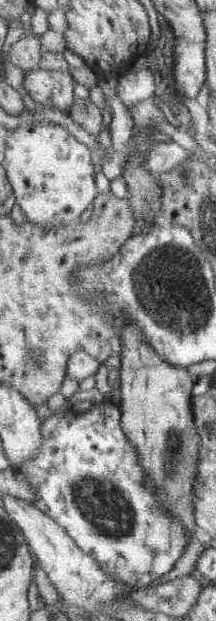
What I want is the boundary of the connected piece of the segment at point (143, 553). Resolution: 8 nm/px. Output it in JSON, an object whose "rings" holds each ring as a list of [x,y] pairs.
{"rings":[[[93,403],[88,411],[80,414],[71,410],[54,414],[43,422],[42,432],[42,450],[33,461],[21,466],[23,477],[31,481],[40,497],[33,503],[34,506],[57,521],[79,548],[93,555],[107,575],[123,580],[131,590],[142,590],[169,574],[185,554],[192,536],[187,525],[175,513],[164,510],[155,481],[149,479],[147,470],[140,464],[136,447],[123,430],[122,408]]]}

